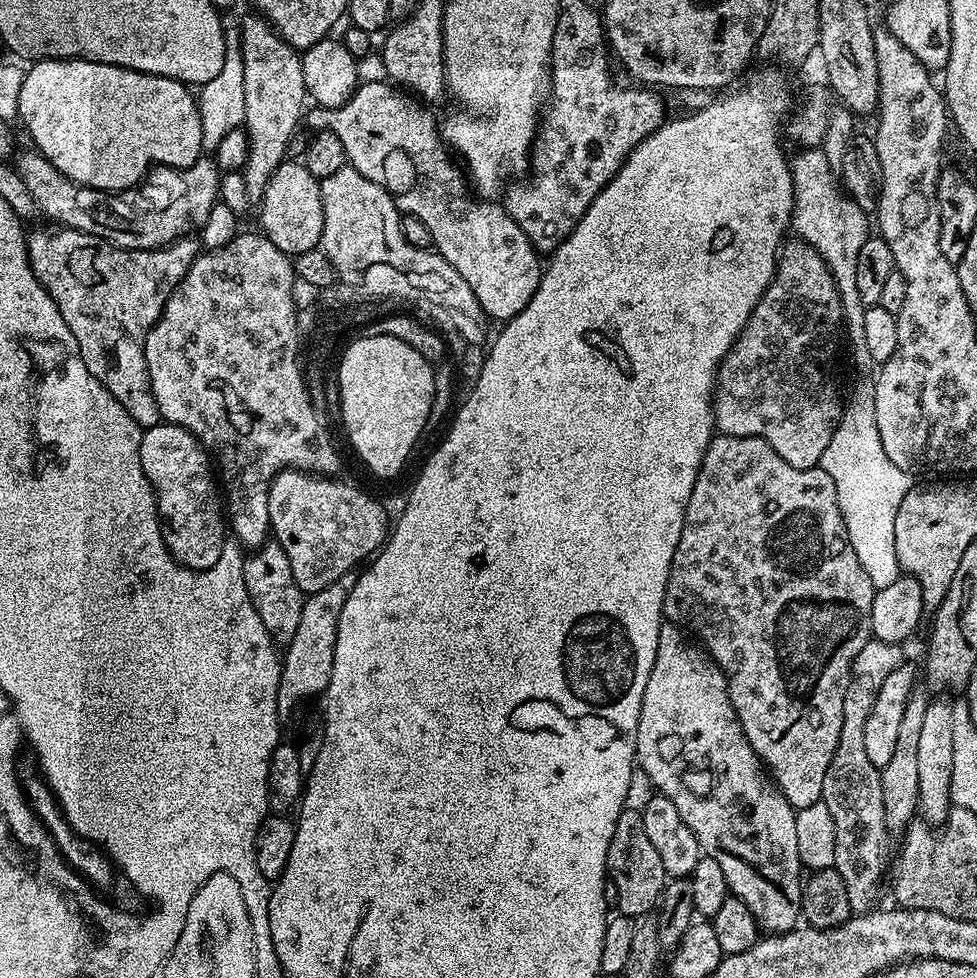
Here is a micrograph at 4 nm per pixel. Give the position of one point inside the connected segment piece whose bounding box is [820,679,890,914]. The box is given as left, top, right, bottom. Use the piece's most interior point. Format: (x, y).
(852, 791)

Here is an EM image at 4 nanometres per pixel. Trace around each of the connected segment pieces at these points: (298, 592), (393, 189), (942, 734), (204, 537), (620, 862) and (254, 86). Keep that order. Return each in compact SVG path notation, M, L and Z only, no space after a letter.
M265 542L261 548L255 549L245 559L244 577L246 590L250 594L250 602L254 602L254 610L258 610L258 618L262 618L262 626L272 635L277 645L286 646L290 638L294 638L294 630L298 630L298 621L302 619L302 606L306 593L294 582L294 574L290 570L290 558L286 558L286 550L275 542Z
M379 80L361 83L356 93L337 108L309 107L306 124L312 127L313 133L329 131L338 134L342 147L346 149L348 164L356 168L358 174L370 178L370 182L378 182L378 186L387 190L403 215L422 218L422 222L430 226L435 251L446 258L469 283L489 319L498 319L499 322L512 320L529 305L540 285L543 276L540 254L526 234L522 234L522 226L510 218L503 203L477 199L470 187L469 177L459 167L456 169L452 165L453 157L445 145L441 125L430 113L424 112L423 107L425 105L419 99L405 94L391 83Z
M936 697L929 701L926 708L925 720L922 722L921 735L917 747L917 775L919 790L919 811L925 823L939 826L944 823L952 809L952 791L950 783L953 782L954 770L954 710L953 701Z
M161 422L143 429L140 434L140 457L142 470L156 493L156 515L160 517L160 529L170 554L179 564L196 572L205 572L214 567L226 543L226 512L222 507L222 496L214 479L214 464L209 453L190 430L177 424Z
M625 808L622 814L618 814L618 822L614 822L614 838L610 838L606 876L618 890L614 908L619 915L639 918L649 915L659 905L660 895L664 893L666 873L662 858L658 858L658 850L654 850L650 837L646 834L642 811Z
M251 14L244 20L244 25L238 28L240 33L240 49L242 50L242 83L246 90L246 114L244 115L244 123L242 125L245 132L248 134L248 157L242 169L244 174L244 181L246 182L246 194L250 194L253 202L259 202L264 197L266 190L266 182L270 182L270 174L274 174L274 170L278 170L278 166L284 163L286 157L289 155L288 144L291 142L293 136L297 135L299 124L302 124L302 117L306 112L306 93L304 90L304 79L302 78L302 62L300 61L301 53L297 49L291 48L288 43L276 33L276 29L272 27L269 20L264 19L259 14Z

